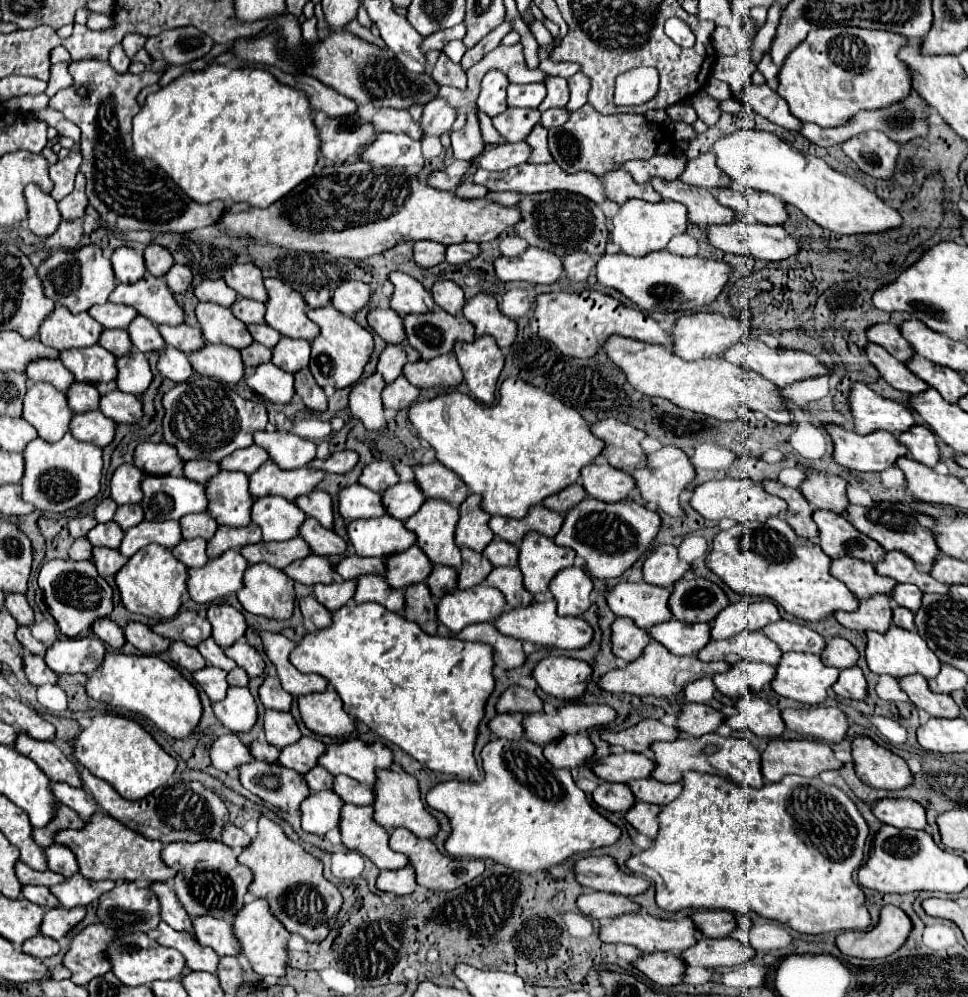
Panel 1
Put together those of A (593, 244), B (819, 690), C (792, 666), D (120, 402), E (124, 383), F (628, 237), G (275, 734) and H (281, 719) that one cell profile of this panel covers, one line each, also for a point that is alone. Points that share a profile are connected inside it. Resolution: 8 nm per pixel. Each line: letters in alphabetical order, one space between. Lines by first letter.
A
B C
D
E
F
G H

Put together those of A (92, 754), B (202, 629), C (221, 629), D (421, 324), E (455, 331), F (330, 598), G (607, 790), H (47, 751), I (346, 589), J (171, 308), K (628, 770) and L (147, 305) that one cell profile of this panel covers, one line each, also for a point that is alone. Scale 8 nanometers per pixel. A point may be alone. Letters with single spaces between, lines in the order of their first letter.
A
B
C
D E
F I
G
H
J L
K

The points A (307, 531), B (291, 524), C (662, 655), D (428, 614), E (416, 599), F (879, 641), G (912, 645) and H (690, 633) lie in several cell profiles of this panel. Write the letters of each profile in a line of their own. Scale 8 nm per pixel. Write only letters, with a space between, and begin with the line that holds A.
A
B
C
D E
F G
H

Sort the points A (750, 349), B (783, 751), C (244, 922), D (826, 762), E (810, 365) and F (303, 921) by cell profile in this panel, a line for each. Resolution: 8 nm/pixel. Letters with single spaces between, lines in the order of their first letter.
A E
B D
C
F

